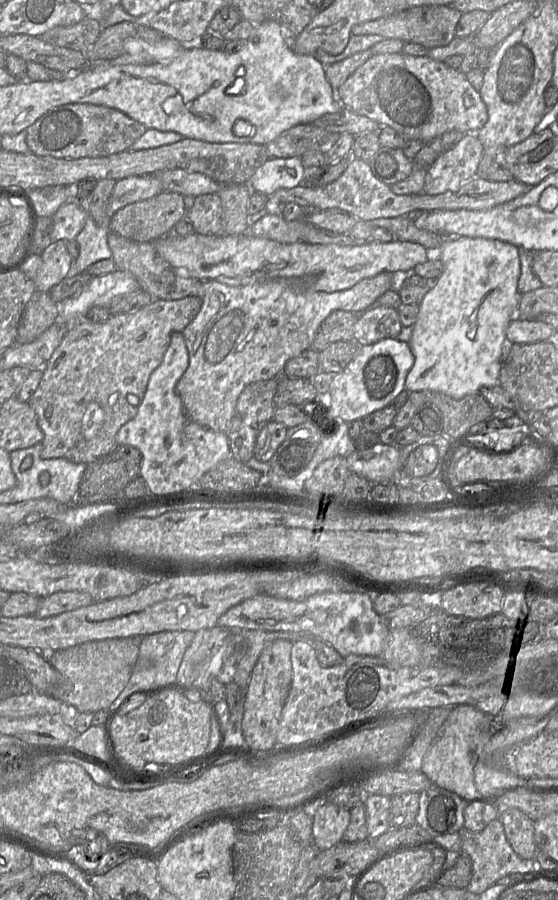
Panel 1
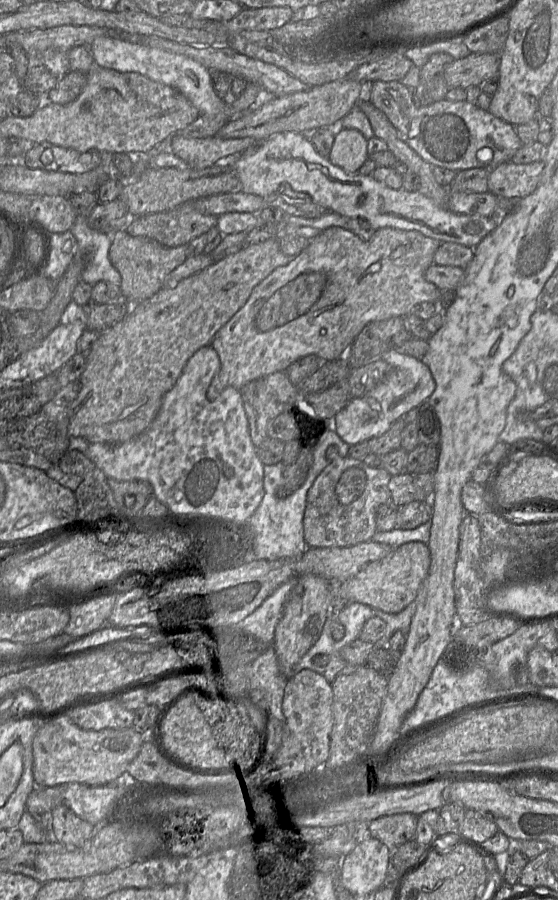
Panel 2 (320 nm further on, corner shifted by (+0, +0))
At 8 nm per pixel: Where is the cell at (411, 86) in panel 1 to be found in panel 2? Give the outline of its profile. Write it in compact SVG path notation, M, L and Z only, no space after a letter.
M400 81L372 82L370 100L388 117L401 139L434 166L456 172L471 168L490 171L511 161L523 146L515 126L468 101L444 99L428 106L418 106L414 101L414 91Z

